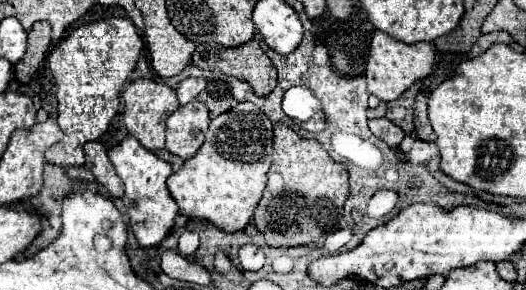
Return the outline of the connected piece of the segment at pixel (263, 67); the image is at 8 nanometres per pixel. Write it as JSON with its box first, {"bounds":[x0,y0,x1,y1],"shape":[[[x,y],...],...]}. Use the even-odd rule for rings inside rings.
{"bounds":[192,40,276,96],"shape":[[[250,40],[250,42],[246,42],[242,46],[236,46],[236,48],[224,48],[224,46],[214,44],[214,42],[202,44],[192,54],[192,64],[202,68],[202,70],[222,72],[222,74],[240,78],[240,80],[248,82],[258,96],[268,96],[276,88],[276,68],[274,68],[272,60],[266,56],[266,52],[260,48],[258,40]]]}

